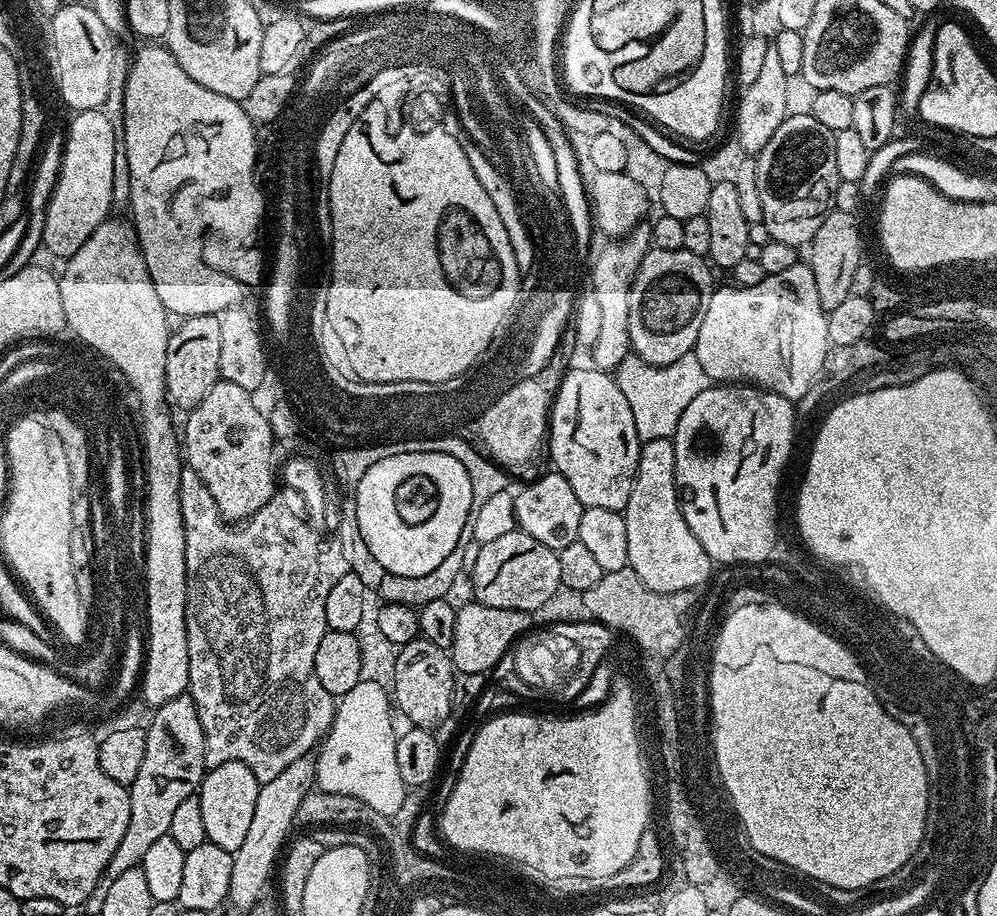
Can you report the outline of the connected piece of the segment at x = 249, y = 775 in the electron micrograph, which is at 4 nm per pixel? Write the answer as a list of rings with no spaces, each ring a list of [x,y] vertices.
[[[222,762],[222,766],[214,766],[205,771],[198,795],[202,806],[202,818],[208,835],[207,843],[222,846],[222,850],[233,854],[238,850],[238,846],[242,846],[246,834],[250,831],[250,822],[254,818],[254,805],[258,802],[260,786],[261,781],[256,779],[255,772],[252,772],[250,766],[246,766],[243,762]]]

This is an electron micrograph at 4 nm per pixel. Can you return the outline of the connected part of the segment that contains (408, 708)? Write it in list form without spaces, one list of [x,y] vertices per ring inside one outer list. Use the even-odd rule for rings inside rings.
[[[417,638],[398,648],[390,696],[395,707],[408,719],[409,725],[436,730],[436,727],[452,715],[452,695],[456,668],[447,648],[439,648],[434,642]]]

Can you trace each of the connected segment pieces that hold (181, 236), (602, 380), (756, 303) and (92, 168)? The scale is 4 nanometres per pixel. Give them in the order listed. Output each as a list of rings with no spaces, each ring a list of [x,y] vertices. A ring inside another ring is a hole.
[[[156,42],[144,46],[137,56],[135,54],[131,57],[125,84],[124,114],[126,155],[130,166],[130,220],[136,229],[136,238],[140,242],[140,249],[144,251],[144,261],[150,270],[154,290],[158,290],[158,298],[162,298],[162,306],[167,312],[184,316],[197,316],[198,314],[219,316],[220,313],[237,303],[238,285],[234,278],[206,266],[203,262],[202,246],[205,237],[209,234],[236,238],[240,236],[239,232],[252,232],[260,224],[260,215],[264,212],[264,200],[261,197],[262,188],[260,184],[252,188],[252,185],[258,182],[258,176],[252,173],[256,168],[257,125],[253,124],[252,117],[246,114],[241,101],[231,100],[222,94],[214,94],[214,90],[206,90],[206,86],[194,82],[194,78],[190,78],[190,74],[186,74],[186,70],[182,70],[182,66],[178,66],[178,62],[167,47]]]
[[[595,366],[573,367],[560,383],[556,401],[550,413],[550,460],[555,471],[570,482],[578,502],[585,508],[601,508],[623,512],[630,502],[630,490],[636,481],[641,441],[634,430],[634,414],[630,414],[630,402],[618,390],[615,379]]]
[[[797,262],[794,266],[790,266],[790,270],[782,270],[782,274],[765,275],[764,280],[758,282],[758,286],[727,287],[717,287],[713,291],[710,306],[706,306],[706,318],[702,318],[702,327],[698,329],[698,338],[694,349],[694,355],[698,358],[698,362],[702,362],[702,370],[706,370],[709,381],[727,382],[732,386],[755,386],[763,388],[766,392],[776,392],[782,398],[793,402],[800,400],[802,394],[806,394],[806,390],[810,390],[810,386],[821,379],[826,354],[830,347],[828,342],[828,314],[825,312],[822,302],[818,302],[818,286],[814,286],[814,274],[812,273],[811,264]]]
[[[99,108],[75,113],[68,124],[68,137],[64,140],[64,156],[59,157],[60,174],[56,189],[48,199],[44,223],[45,249],[49,248],[59,258],[74,253],[98,230],[103,220],[109,219],[111,191],[113,189],[114,135],[106,114]]]

